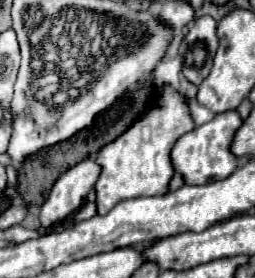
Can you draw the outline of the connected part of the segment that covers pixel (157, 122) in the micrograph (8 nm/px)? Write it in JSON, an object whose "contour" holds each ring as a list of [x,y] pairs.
{"contour":[[[161,85],[157,89],[157,103],[129,127],[123,135],[119,135],[115,141],[105,145],[95,161],[101,165],[101,175],[95,183],[97,191],[97,213],[105,215],[109,213],[117,203],[131,199],[131,197],[147,197],[147,195],[165,195],[169,189],[169,179],[173,177],[173,165],[171,165],[171,147],[175,141],[193,131],[193,115],[187,99],[171,89],[169,85]]]}

